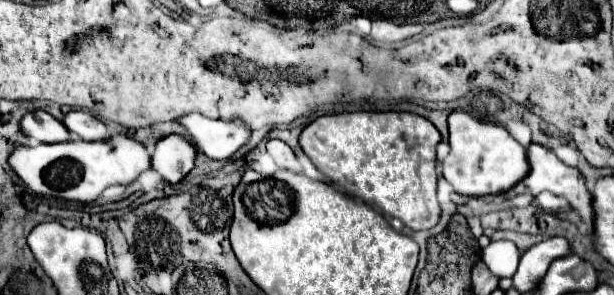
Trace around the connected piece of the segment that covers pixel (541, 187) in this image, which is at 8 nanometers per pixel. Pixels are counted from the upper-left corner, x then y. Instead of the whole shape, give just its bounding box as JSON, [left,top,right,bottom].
[503,143,593,231]

